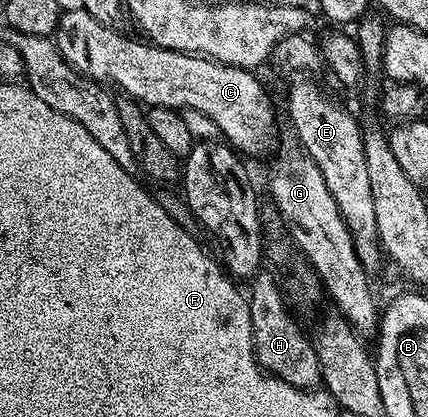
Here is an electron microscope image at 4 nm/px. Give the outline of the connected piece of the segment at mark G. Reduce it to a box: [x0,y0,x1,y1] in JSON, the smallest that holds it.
[271,153,380,336]

